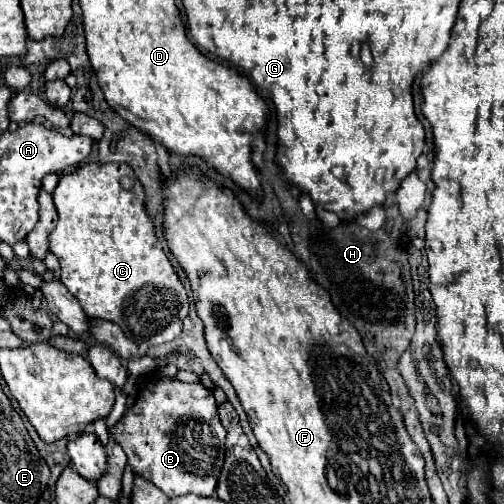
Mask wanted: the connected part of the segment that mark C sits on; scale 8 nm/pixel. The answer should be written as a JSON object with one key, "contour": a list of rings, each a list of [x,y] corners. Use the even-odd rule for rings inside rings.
{"contour":[[[83,164],[75,172],[59,178],[53,192],[59,222],[49,236],[51,252],[59,260],[61,282],[81,302],[89,318],[115,322],[127,338],[137,344],[165,344],[179,336],[181,324],[189,310],[189,296],[175,274],[163,246],[159,244],[153,224],[145,212],[143,188],[129,164]]]}

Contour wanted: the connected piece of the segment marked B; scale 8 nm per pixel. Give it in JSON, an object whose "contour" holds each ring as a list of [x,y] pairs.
{"contour":[[[147,376],[141,382],[141,388],[137,390],[137,400],[133,408],[109,430],[109,436],[125,450],[133,472],[153,482],[169,498],[177,498],[183,494],[199,494],[199,496],[215,494],[217,476],[225,460],[227,430],[217,418],[217,402],[207,388],[199,384],[187,384],[177,378]]]}

